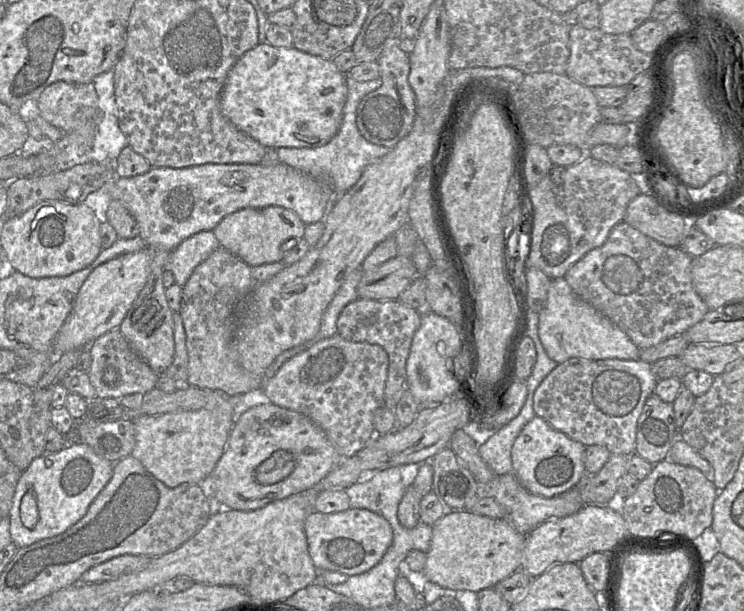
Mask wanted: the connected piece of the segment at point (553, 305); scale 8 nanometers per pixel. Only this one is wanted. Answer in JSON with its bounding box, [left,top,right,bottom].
[538,277,640,364]

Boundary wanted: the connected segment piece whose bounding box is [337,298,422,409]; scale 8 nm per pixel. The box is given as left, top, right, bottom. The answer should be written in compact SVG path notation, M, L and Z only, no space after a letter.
M358 298L342 310L337 320L337 334L352 342L381 346L388 354L388 373L384 389L384 405L395 409L406 388L406 363L413 336L421 324L421 312L397 300Z

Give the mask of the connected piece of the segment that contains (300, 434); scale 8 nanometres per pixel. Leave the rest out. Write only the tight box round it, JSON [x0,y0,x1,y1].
[210,403,340,511]

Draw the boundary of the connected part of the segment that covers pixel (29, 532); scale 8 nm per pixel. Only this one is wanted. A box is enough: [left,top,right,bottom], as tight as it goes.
[9,444,113,548]

